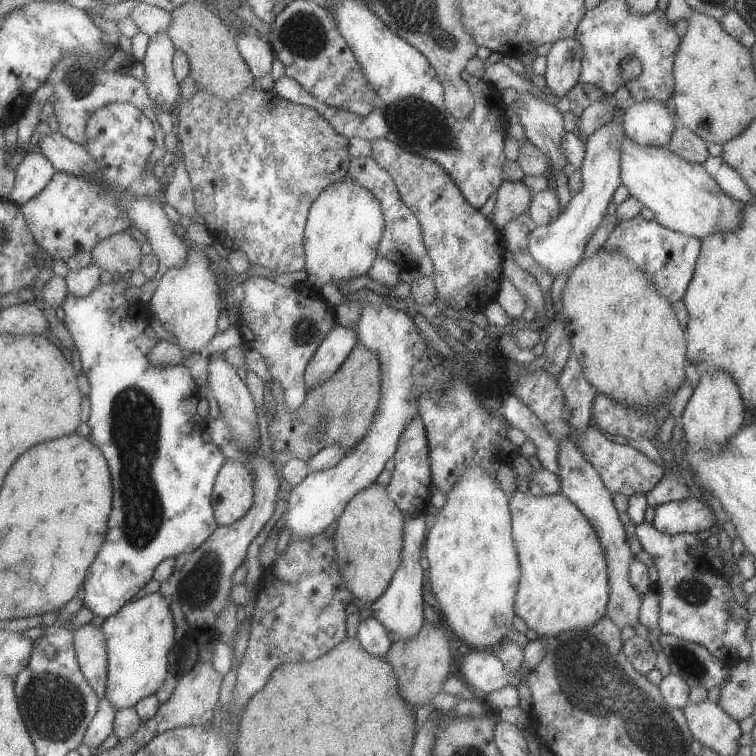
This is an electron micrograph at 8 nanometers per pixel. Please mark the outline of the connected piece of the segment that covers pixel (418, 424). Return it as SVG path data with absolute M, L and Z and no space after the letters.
M414 416L414 420L408 422L406 430L402 432L398 447L394 454L396 466L392 473L392 481L386 489L390 492L390 497L402 513L426 514L428 506L431 504L432 496L432 472L429 460L429 447L425 432L425 427L420 416Z

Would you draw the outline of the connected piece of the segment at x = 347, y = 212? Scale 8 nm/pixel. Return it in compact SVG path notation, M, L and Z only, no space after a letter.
M352 178L326 186L310 208L304 234L307 286L321 290L325 284L332 283L338 287L344 280L368 273L379 256L378 248L384 228L380 202L374 198L374 194L370 194L370 190L358 186L358 182Z

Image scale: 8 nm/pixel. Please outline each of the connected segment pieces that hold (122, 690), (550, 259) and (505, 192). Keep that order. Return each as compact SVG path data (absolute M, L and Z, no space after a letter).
M152 592L135 602L129 601L117 614L112 614L102 622L100 628L106 638L108 674L105 698L116 706L116 711L134 707L138 700L152 694L156 695L157 690L163 686L168 672L168 654L175 643L176 626L170 603L170 600L160 592Z
M612 120L610 124L604 124L602 128L598 128L588 140L586 140L586 155L582 160L580 172L582 174L582 190L574 193L570 202L566 205L562 213L551 224L538 225L530 232L528 253L527 255L539 264L544 271L549 272L553 278L558 275L570 274L575 267L582 261L585 248L590 238L595 234L596 230L601 226L603 218L607 212L608 205L612 203L615 191L621 185L620 180L620 146L622 146L622 138L624 138L624 128L620 122Z
M523 180L504 181L497 192L498 198L496 198L491 222L498 230L503 231L506 222L528 212L533 196Z

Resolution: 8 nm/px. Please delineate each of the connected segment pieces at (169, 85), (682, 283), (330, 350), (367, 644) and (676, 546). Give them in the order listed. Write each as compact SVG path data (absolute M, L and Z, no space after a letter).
M156 32L150 36L150 43L142 64L146 71L144 84L153 105L160 106L174 115L181 96L180 83L176 81L173 70L173 55L176 46L167 32Z
M641 215L619 222L608 236L603 248L622 252L650 278L652 286L670 303L682 301L690 286L701 250L701 240L661 226L655 219L645 220Z
M334 324L334 328L326 334L314 357L310 360L304 374L306 391L338 372L340 366L350 356L350 352L357 345L358 338L354 329Z
M374 616L358 624L357 638L366 652L379 658L385 658L393 644L389 632Z
M646 522L635 526L635 534L643 550L654 558L654 565L658 569L659 578L657 592L659 601L659 628L664 634L673 635L683 640L694 642L704 646L717 660L726 662L732 667L738 661L750 660L751 641L746 638L746 628L750 622L751 615L745 607L736 602L730 583L723 577L722 573L716 572L706 559L698 556L694 549L701 544L696 534L669 535L659 532L654 524Z

